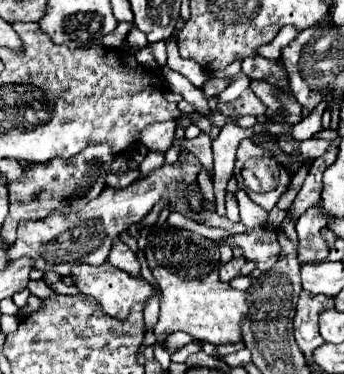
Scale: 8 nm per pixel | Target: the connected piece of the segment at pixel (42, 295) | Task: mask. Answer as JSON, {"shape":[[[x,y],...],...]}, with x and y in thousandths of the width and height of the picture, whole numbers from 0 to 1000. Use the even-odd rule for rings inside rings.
{"shape":[[[125,746],[116,749],[87,749],[81,754],[81,770],[90,781],[90,786],[99,783],[99,789],[110,791],[116,799],[131,799],[157,786],[154,773],[134,759],[134,754]],[[96,759],[113,759],[105,765],[105,770],[96,775]]]}

